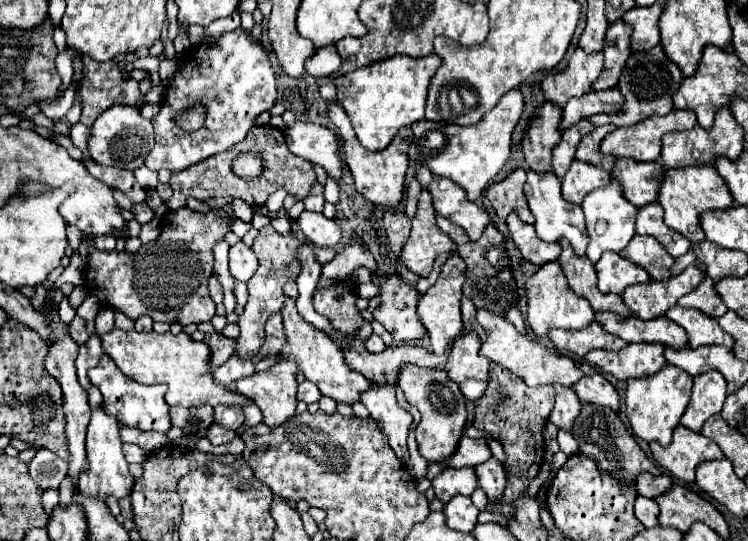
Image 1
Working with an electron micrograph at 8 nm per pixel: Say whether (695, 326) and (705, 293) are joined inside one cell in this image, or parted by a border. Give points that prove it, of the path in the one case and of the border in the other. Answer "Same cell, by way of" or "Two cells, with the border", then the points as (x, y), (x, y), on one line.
Two cells, with the border (678, 304), (681, 307), (699, 309), (699, 311), (703, 311), (703, 313), (706, 313), (707, 315), (709, 315), (709, 317), (717, 318)

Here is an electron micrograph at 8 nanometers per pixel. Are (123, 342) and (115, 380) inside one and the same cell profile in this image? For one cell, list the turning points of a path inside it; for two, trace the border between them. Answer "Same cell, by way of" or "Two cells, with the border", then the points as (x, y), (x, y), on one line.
Two cells, with the border (104, 354), (111, 357), (115, 361), (115, 365), (137, 383), (146, 386), (167, 386), (165, 401), (170, 406)

